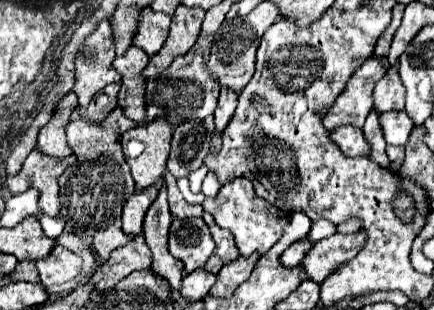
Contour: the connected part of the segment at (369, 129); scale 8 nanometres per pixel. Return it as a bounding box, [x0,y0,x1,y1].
[363,109,390,169]

